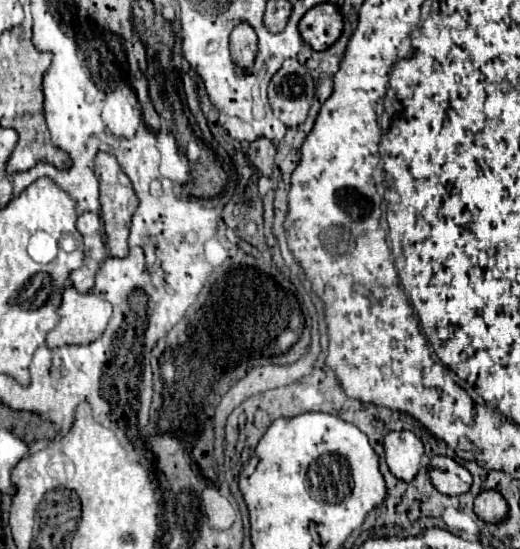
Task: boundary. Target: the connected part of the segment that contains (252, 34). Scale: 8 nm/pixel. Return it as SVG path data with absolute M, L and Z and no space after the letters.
M246 21L236 25L234 31L230 33L230 51L232 51L232 57L234 57L236 65L242 71L248 69L254 63L256 43L258 43L256 31Z

